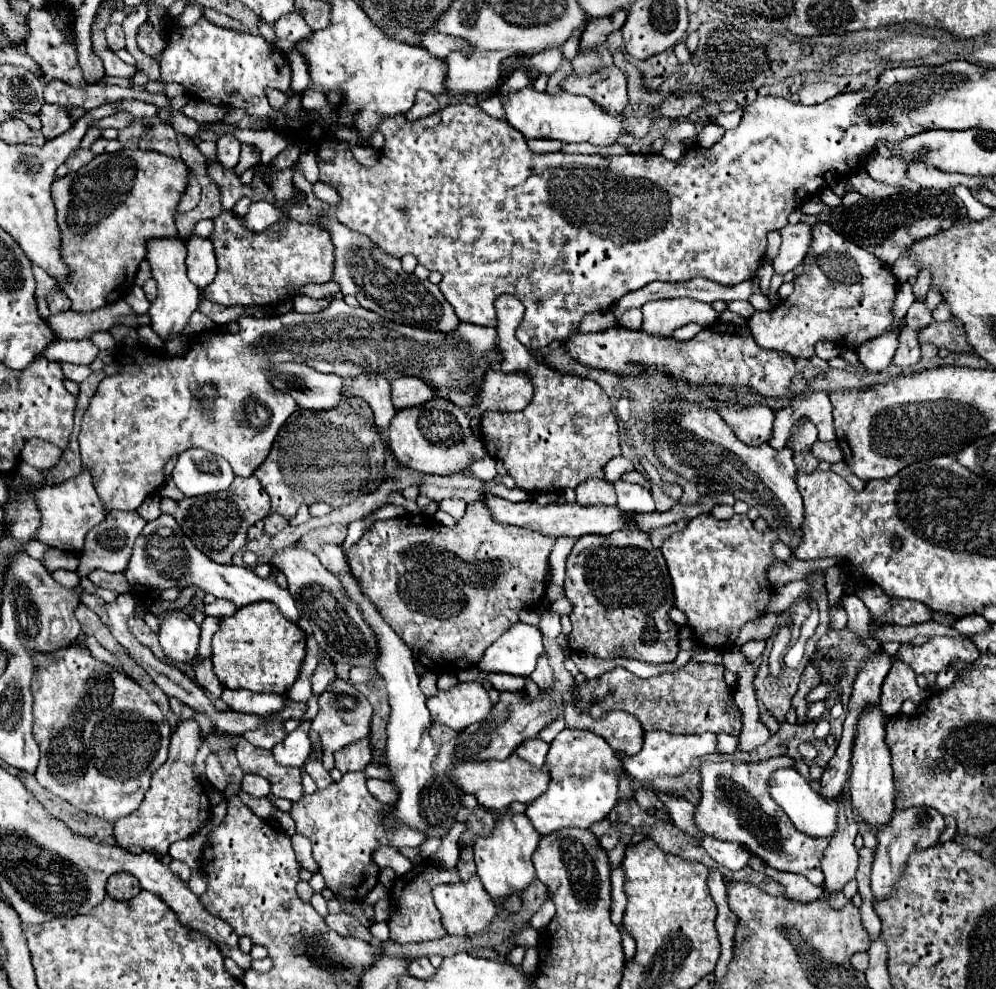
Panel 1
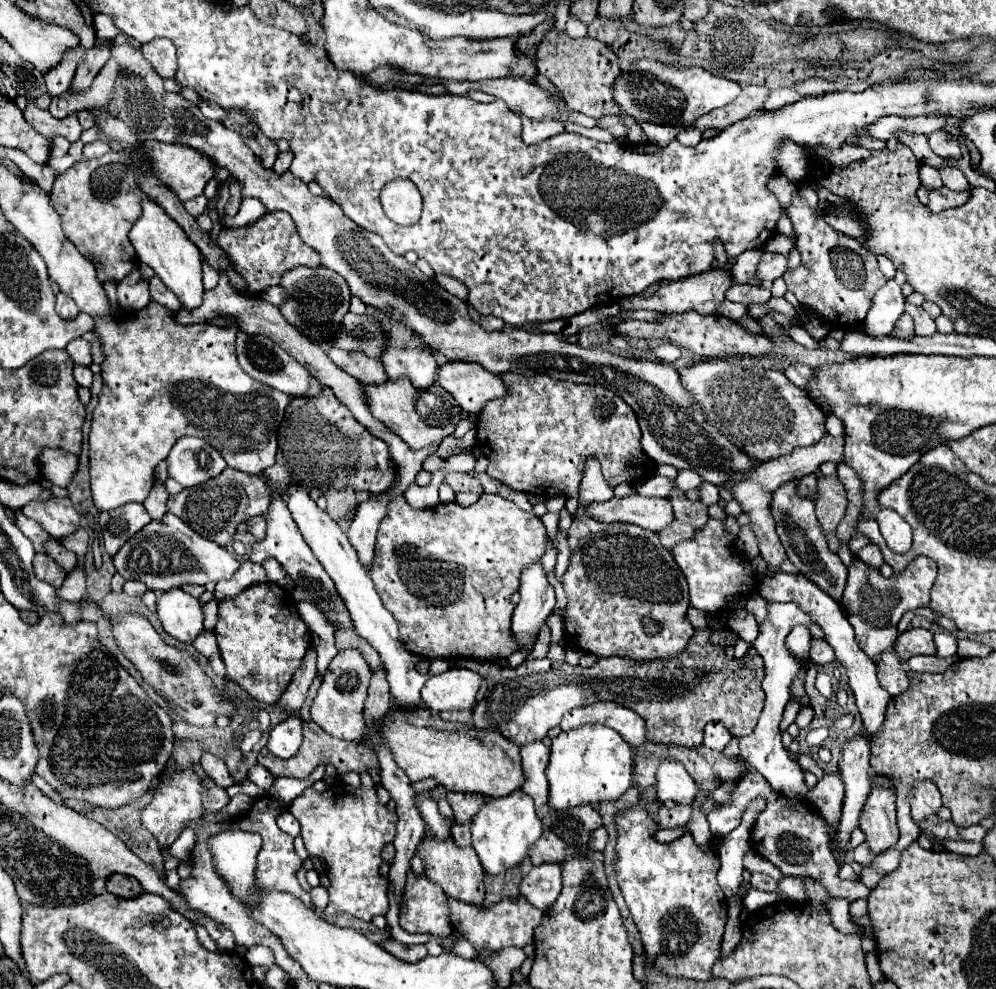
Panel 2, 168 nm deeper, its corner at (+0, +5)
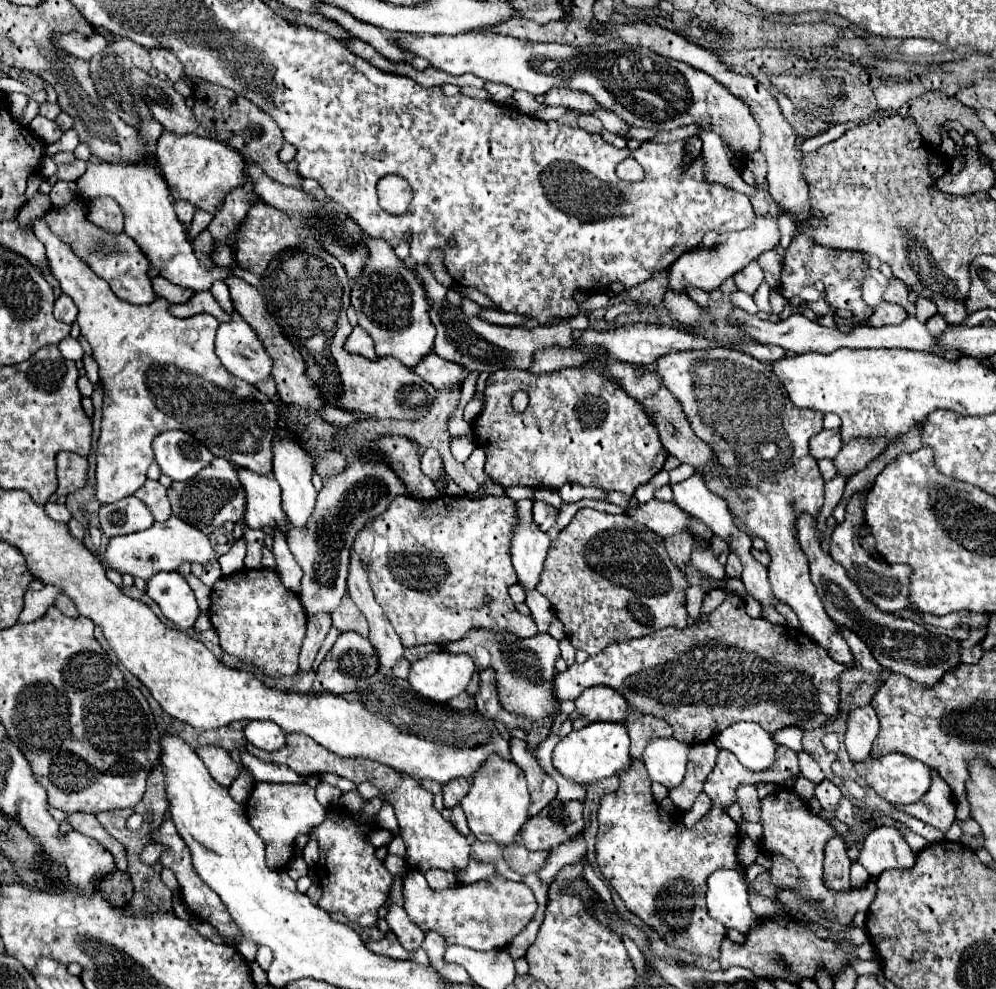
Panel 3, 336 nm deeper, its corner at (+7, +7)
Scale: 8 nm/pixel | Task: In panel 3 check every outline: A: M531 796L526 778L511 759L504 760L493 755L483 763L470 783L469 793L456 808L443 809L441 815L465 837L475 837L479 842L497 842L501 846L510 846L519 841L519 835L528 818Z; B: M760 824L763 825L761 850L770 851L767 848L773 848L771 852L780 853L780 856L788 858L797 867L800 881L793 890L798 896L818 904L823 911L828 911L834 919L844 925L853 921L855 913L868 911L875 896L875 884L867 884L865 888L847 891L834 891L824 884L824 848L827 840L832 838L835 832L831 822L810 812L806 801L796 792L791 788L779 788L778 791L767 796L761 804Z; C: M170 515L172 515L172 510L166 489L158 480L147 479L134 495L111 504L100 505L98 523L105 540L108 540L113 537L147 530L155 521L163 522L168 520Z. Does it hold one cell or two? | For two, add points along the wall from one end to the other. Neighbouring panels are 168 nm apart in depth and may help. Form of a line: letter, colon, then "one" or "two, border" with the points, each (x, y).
A: two, border (461, 805), (460, 807), (471, 835)
B: one
C: two, border (133, 495), (136, 495), (144, 503), (156, 520)

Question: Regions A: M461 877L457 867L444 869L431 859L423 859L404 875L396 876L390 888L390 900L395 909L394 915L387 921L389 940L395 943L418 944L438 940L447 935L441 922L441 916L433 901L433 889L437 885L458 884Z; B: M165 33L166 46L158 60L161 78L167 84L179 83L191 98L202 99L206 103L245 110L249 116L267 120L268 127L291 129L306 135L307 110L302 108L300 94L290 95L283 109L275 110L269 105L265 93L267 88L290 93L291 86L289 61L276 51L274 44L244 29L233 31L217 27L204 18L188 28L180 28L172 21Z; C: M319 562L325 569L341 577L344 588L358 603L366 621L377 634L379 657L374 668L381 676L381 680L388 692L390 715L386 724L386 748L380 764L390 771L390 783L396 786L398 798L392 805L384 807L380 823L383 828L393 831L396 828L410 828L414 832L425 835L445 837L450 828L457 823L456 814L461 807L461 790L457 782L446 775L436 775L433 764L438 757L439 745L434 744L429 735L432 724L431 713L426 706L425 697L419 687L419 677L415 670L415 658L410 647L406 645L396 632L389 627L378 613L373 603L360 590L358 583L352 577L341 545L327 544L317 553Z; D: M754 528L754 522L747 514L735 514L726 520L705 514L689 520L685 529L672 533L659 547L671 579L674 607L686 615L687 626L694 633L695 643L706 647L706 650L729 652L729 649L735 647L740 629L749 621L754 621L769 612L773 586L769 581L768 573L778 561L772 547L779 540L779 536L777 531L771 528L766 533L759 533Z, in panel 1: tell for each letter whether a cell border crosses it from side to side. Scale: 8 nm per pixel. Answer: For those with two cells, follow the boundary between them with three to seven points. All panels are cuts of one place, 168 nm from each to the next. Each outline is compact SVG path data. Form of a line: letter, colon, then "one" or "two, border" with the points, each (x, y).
A: one
B: one
C: one
D: one

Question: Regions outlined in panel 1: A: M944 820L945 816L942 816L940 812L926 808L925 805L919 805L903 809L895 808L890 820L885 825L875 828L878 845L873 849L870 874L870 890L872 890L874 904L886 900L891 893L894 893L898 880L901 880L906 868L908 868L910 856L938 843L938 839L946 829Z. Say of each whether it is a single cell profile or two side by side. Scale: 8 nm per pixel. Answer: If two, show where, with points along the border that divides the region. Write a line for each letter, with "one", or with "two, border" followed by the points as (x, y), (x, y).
A: one

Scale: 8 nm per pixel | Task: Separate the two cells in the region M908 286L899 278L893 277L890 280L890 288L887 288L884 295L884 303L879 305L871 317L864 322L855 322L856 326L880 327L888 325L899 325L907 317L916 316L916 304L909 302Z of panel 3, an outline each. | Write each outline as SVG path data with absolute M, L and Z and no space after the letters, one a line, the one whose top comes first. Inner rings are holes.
M893 277L890 280L890 288L887 288L884 295L884 301L897 304L906 310L908 317L916 316L916 304L909 302L908 286L899 278Z
M884 301L883 304L879 305L871 317L867 318L864 322L855 322L856 326L870 326L870 327L880 327L888 325L899 325L905 319L907 319L908 313L904 308L898 306L897 304L892 304L892 302Z

